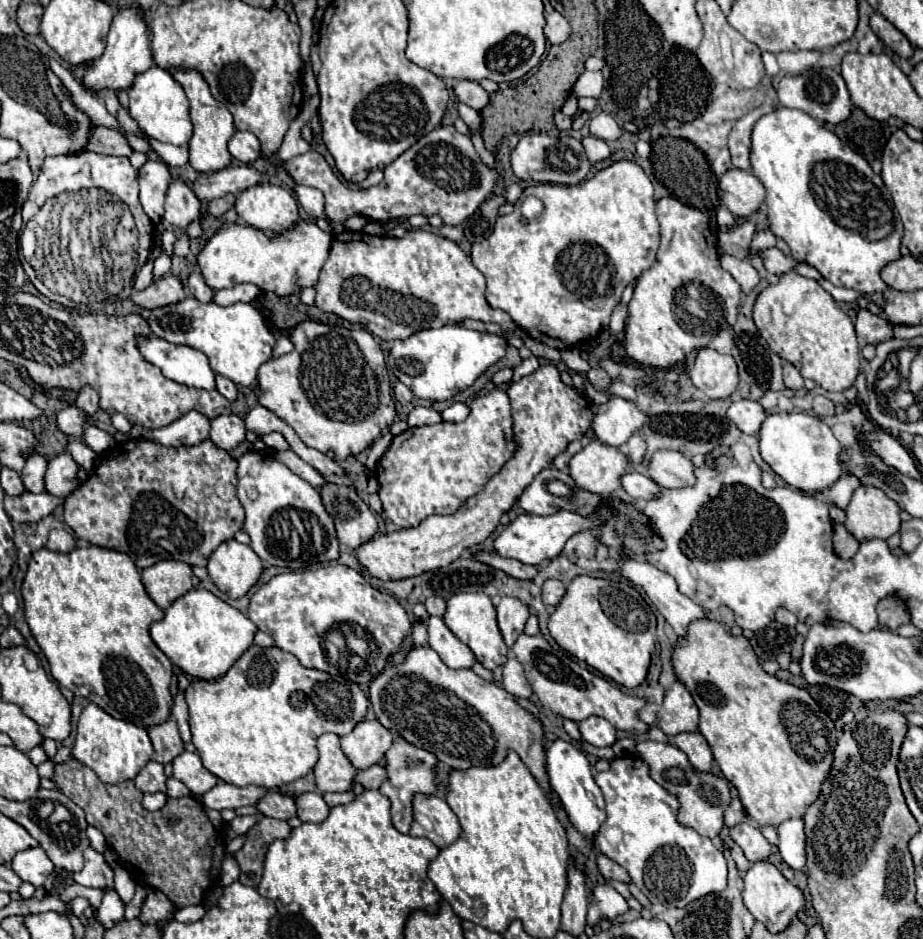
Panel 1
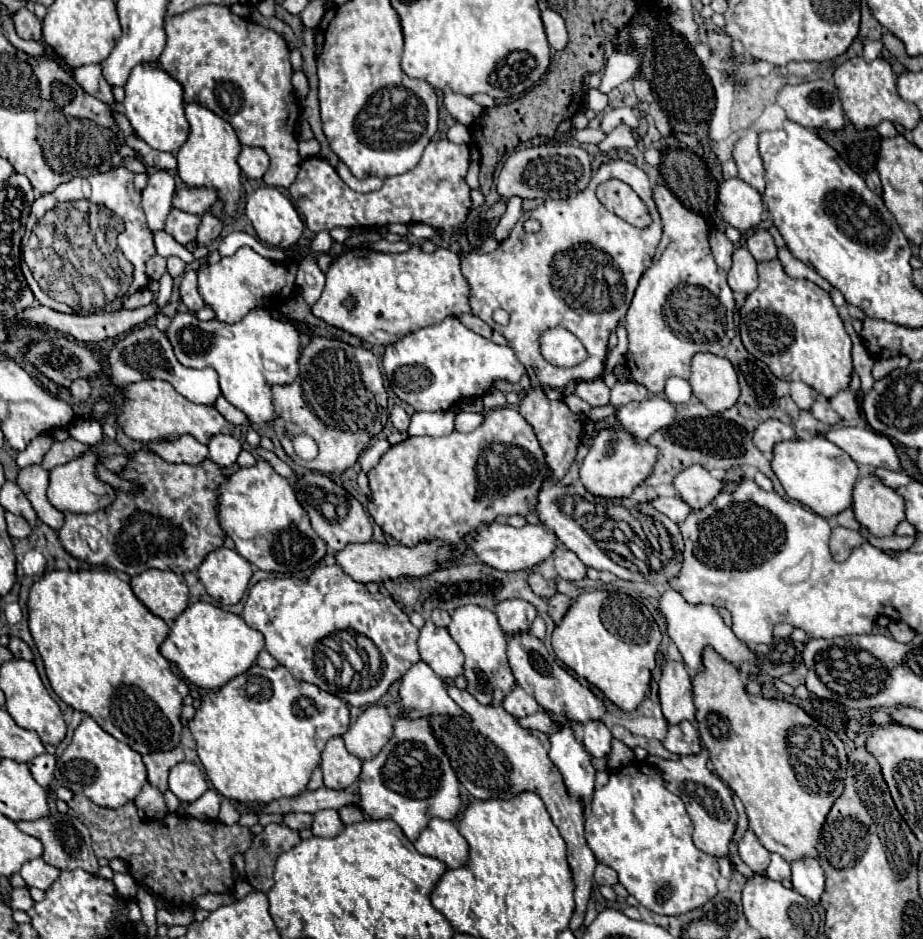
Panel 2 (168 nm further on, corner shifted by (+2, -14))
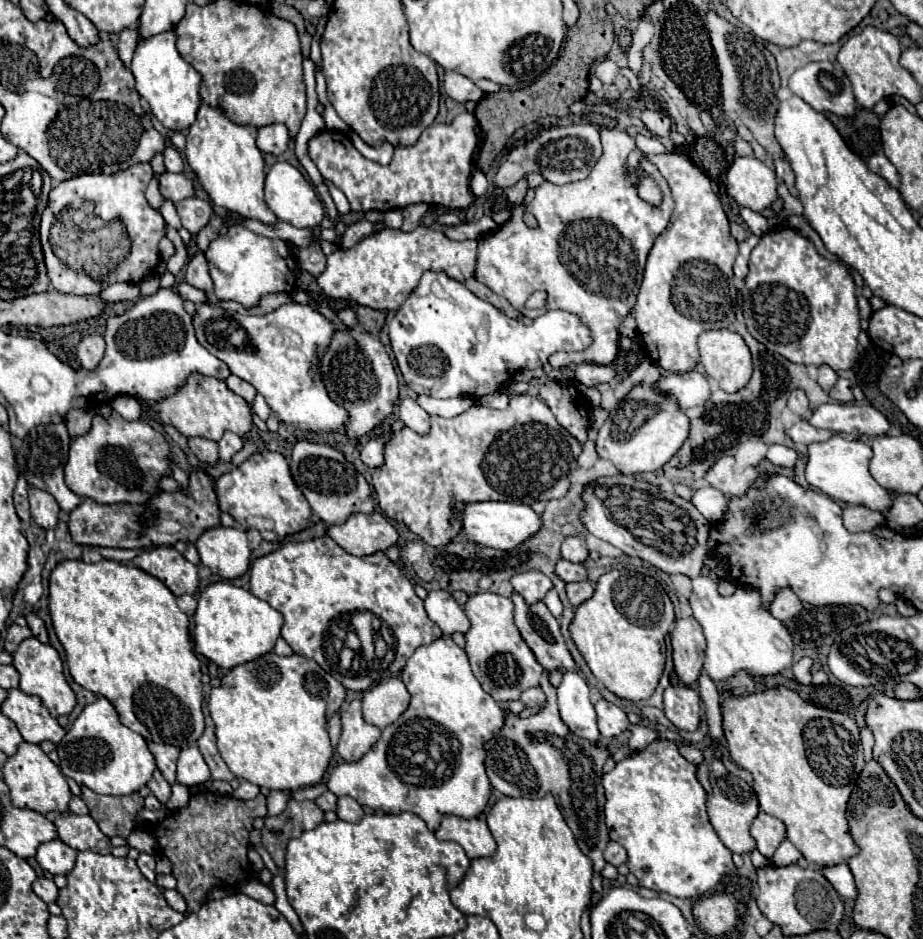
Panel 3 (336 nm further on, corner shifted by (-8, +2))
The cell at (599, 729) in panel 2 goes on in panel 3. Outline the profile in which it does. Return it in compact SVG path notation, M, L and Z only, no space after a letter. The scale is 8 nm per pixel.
M599 700L595 704L595 710L597 710L599 732L605 740L613 740L613 738L621 736L631 726L627 720L627 714L607 700Z

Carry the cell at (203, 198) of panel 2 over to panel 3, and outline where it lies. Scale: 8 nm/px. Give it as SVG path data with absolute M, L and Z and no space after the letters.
M165 172L165 174L159 176L159 184L161 184L163 198L169 198L173 202L179 202L179 200L195 196L195 184L183 172L179 172L179 174Z

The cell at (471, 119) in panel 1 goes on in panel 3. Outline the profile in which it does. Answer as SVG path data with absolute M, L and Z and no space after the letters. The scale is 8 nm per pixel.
M479 168L471 176L471 190L473 190L475 196L485 194L485 190L487 190L487 178L485 178L485 174Z

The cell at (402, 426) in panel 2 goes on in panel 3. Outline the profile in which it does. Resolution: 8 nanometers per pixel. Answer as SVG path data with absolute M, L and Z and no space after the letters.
M405 398L405 400L401 400L399 408L401 408L399 418L403 420L405 426L409 426L411 430L415 430L419 434L427 432L427 428L429 428L429 414L417 404L417 400Z

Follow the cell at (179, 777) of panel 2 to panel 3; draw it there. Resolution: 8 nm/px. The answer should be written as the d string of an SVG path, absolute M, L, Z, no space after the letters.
M187 746L181 750L179 762L177 762L177 782L185 786L197 786L211 780L209 766L205 764L201 752L197 746Z

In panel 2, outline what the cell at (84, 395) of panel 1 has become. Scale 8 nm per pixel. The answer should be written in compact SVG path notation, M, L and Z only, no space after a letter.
M77 378L77 380L73 380L73 384L71 384L69 390L71 390L71 396L73 396L73 400L75 400L77 404L87 402L89 396L91 396L91 388L89 388L89 382L87 382L85 378Z

